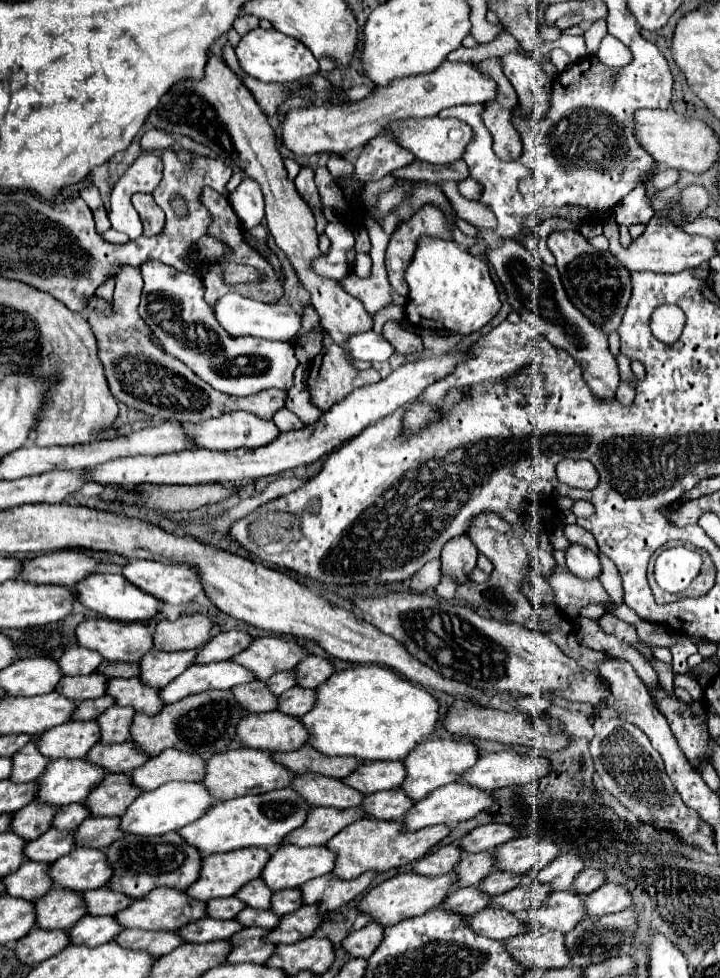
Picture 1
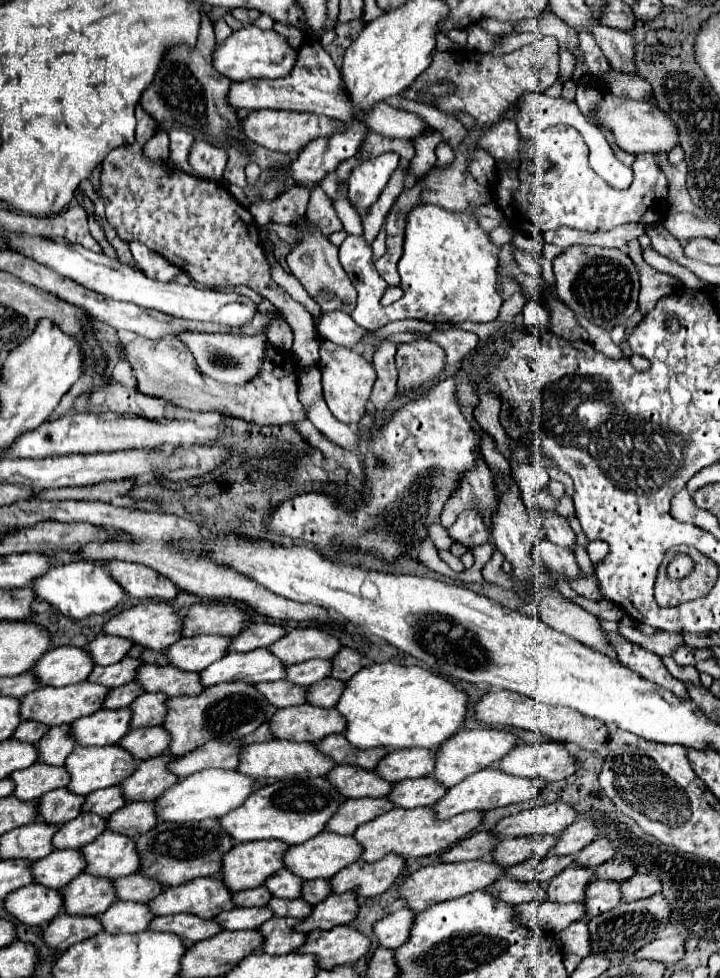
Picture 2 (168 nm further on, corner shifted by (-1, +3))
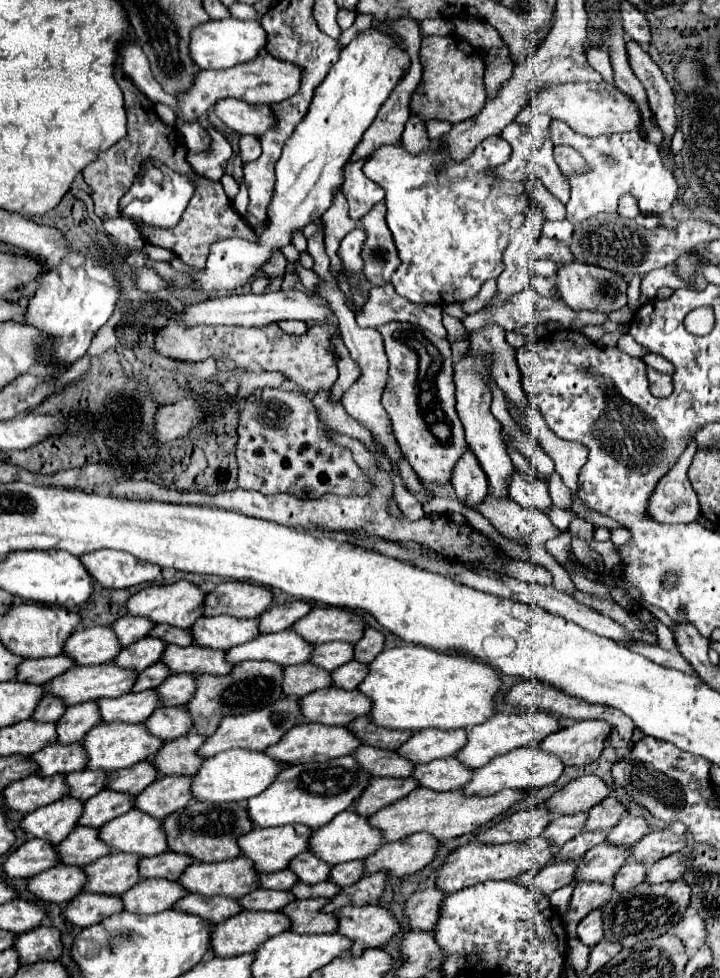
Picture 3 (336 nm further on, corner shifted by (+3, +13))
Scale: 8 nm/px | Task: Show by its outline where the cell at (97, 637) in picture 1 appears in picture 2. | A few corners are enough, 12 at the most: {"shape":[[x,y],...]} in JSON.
{"shape":[[166,602],[122,610],[104,634],[152,650],[182,638],[182,616]]}

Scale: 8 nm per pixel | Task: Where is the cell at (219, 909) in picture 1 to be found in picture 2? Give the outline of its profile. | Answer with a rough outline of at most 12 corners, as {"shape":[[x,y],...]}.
{"shape":[[264,888],[234,894],[236,906],[266,906],[272,894]]}

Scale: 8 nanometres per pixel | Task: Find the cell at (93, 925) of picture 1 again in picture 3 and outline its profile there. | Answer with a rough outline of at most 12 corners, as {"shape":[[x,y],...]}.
{"shape":[[152,878],[122,898],[126,912],[158,914],[182,896],[176,882]]}

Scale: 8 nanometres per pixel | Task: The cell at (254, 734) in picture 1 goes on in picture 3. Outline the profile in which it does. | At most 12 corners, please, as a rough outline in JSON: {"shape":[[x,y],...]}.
{"shape":[[322,688],[300,698],[306,722],[346,726],[370,712],[356,690]]}

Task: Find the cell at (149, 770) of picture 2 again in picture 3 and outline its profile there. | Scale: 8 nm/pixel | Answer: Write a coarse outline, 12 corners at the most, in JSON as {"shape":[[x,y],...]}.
{"shape":[[204,736],[164,742],[150,758],[158,776],[192,776]]}

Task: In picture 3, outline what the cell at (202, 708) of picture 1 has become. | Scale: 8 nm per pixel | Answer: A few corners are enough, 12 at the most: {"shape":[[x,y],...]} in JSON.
{"shape":[[242,662],[198,676],[184,706],[192,732],[212,736],[224,716],[282,694],[282,666]]}

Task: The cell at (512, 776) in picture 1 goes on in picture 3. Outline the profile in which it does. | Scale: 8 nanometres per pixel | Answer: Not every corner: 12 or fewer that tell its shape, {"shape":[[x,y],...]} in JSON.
{"shape":[[584,720],[552,732],[532,748],[566,766],[600,756],[610,724]]}

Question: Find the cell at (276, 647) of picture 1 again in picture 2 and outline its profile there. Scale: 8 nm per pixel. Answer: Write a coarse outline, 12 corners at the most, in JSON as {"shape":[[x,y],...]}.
{"shape":[[316,626],[270,646],[284,664],[334,658],[340,640]]}

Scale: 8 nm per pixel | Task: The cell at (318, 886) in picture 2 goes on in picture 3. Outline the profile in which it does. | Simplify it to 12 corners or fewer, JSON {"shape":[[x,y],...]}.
{"shape":[[362,860],[336,864],[328,880],[340,888],[362,878]]}

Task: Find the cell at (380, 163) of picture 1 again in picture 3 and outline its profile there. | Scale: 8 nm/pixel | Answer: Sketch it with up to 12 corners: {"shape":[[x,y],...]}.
{"shape":[[366,158],[348,162],[342,192],[352,220],[384,200],[384,188],[362,172]]}

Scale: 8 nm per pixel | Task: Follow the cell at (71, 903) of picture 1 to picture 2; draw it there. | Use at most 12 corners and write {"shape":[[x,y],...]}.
{"shape":[[88,872],[64,888],[64,910],[100,916],[116,902],[114,882]]}

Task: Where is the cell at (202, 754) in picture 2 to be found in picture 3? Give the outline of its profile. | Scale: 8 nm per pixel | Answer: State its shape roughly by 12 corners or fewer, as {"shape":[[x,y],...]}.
{"shape":[[298,698],[228,716],[198,756],[262,752],[302,722]]}

